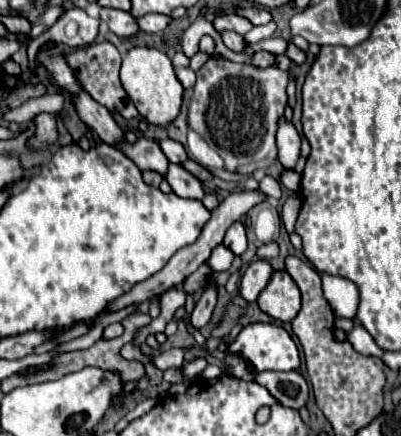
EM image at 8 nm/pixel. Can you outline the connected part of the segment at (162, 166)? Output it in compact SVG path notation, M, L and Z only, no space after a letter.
M139 138L137 142L129 144L127 140L119 140L113 144L113 148L121 150L129 160L135 162L135 166L139 170L155 170L159 174L167 174L167 158L165 154L159 150L155 140L147 140L147 138Z

